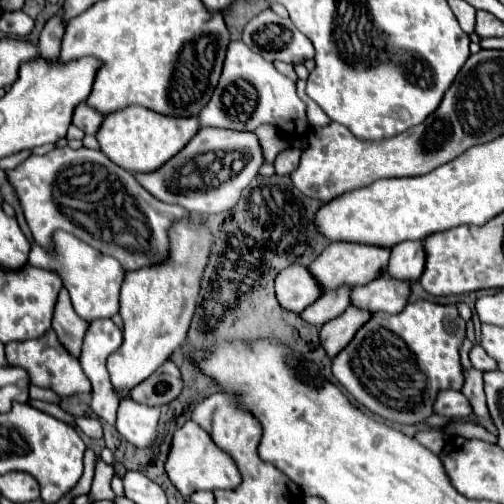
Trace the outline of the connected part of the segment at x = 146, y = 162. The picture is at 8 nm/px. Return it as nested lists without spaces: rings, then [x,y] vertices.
[[[132,105],[122,111],[106,115],[96,133],[96,139],[100,143],[100,151],[104,151],[108,159],[128,169],[128,173],[138,175],[140,171],[156,171],[156,167],[168,163],[172,155],[180,153],[188,145],[188,141],[196,135],[198,129],[200,129],[198,117],[190,117],[190,119],[164,117],[144,107]]]

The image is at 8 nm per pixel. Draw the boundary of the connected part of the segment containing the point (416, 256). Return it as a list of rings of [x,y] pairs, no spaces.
[[[408,241],[408,243],[398,243],[390,251],[390,263],[384,271],[386,277],[398,279],[398,281],[408,281],[414,283],[420,279],[424,271],[424,247],[422,241]]]

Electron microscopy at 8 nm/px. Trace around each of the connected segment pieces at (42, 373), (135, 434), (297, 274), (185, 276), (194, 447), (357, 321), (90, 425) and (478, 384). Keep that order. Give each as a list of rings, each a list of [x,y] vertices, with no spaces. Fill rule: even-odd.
[[[50,329],[48,335],[42,335],[40,339],[8,343],[6,345],[6,359],[10,361],[10,365],[24,367],[28,371],[28,377],[30,377],[32,385],[52,389],[60,397],[68,397],[68,395],[76,395],[76,393],[90,393],[92,391],[92,383],[88,383],[88,377],[82,373],[78,357],[68,355],[68,351],[64,351],[64,347],[60,347],[60,341],[56,339],[54,329]]]
[[[122,399],[118,407],[118,433],[138,449],[148,449],[158,435],[160,409],[140,405],[132,399]]]
[[[290,265],[276,277],[276,299],[280,307],[292,313],[302,313],[320,297],[320,287],[306,267]]]
[[[180,221],[170,229],[170,259],[160,267],[144,267],[124,277],[120,293],[120,317],[124,321],[124,343],[108,361],[110,381],[116,391],[132,391],[178,351],[190,327],[202,271],[208,261],[212,235],[198,221]]]
[[[188,421],[174,433],[172,449],[166,461],[166,473],[184,497],[190,497],[194,491],[200,489],[214,491],[232,489],[240,485],[240,471],[236,471],[236,463],[232,463],[232,457],[226,451],[220,451],[220,447],[212,443],[212,437],[198,423],[192,421]]]
[[[348,307],[338,319],[332,319],[320,329],[320,345],[328,351],[328,357],[334,359],[354,337],[354,333],[370,319],[366,311]]]
[[[78,417],[76,425],[82,429],[84,435],[92,437],[92,439],[100,439],[102,437],[102,425],[98,419],[88,419],[88,417]]]
[[[470,369],[470,371],[466,373],[462,393],[464,393],[464,395],[468,397],[468,401],[472,403],[472,409],[474,409],[474,415],[476,415],[476,417],[490,419],[490,413],[488,413],[488,407],[486,407],[486,399],[484,399],[484,381],[482,381],[482,373],[480,373],[480,371]]]

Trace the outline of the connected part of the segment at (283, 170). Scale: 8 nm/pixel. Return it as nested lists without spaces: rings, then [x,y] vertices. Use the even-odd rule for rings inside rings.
[[[302,137],[302,139],[304,139],[304,147],[288,147],[288,149],[284,149],[284,151],[276,157],[276,161],[274,161],[276,175],[290,175],[290,173],[298,167],[300,155],[302,155],[302,151],[308,147],[308,139],[306,139],[306,137]]]

